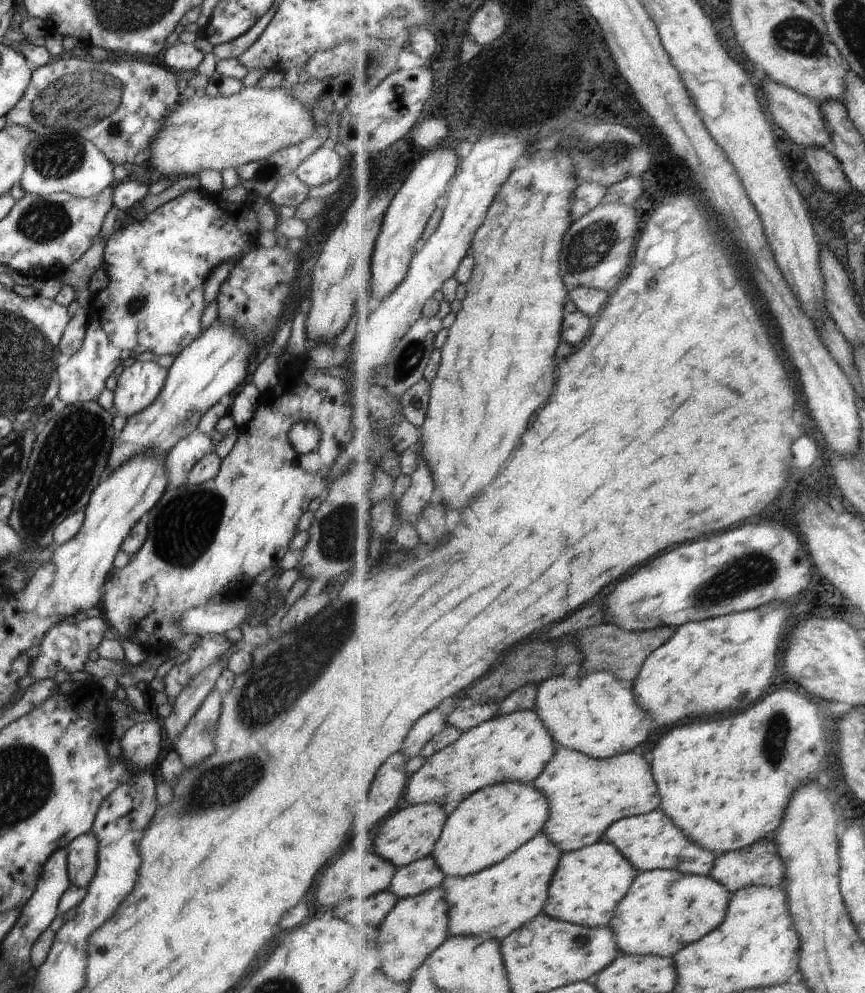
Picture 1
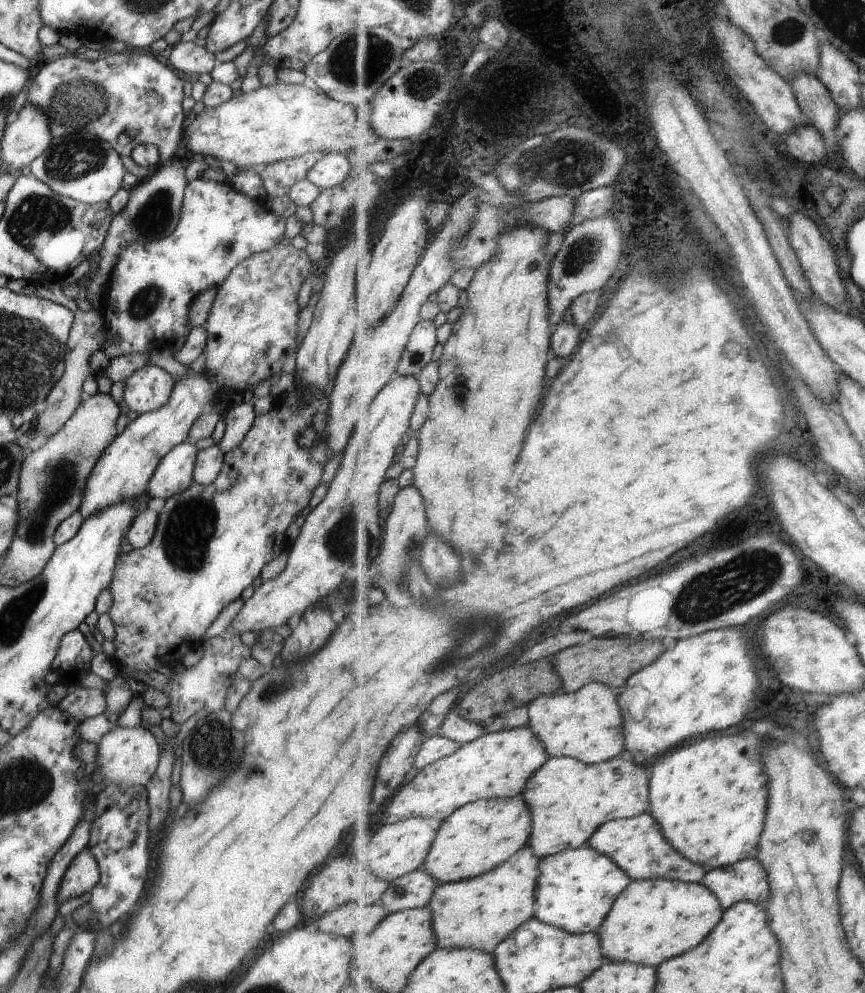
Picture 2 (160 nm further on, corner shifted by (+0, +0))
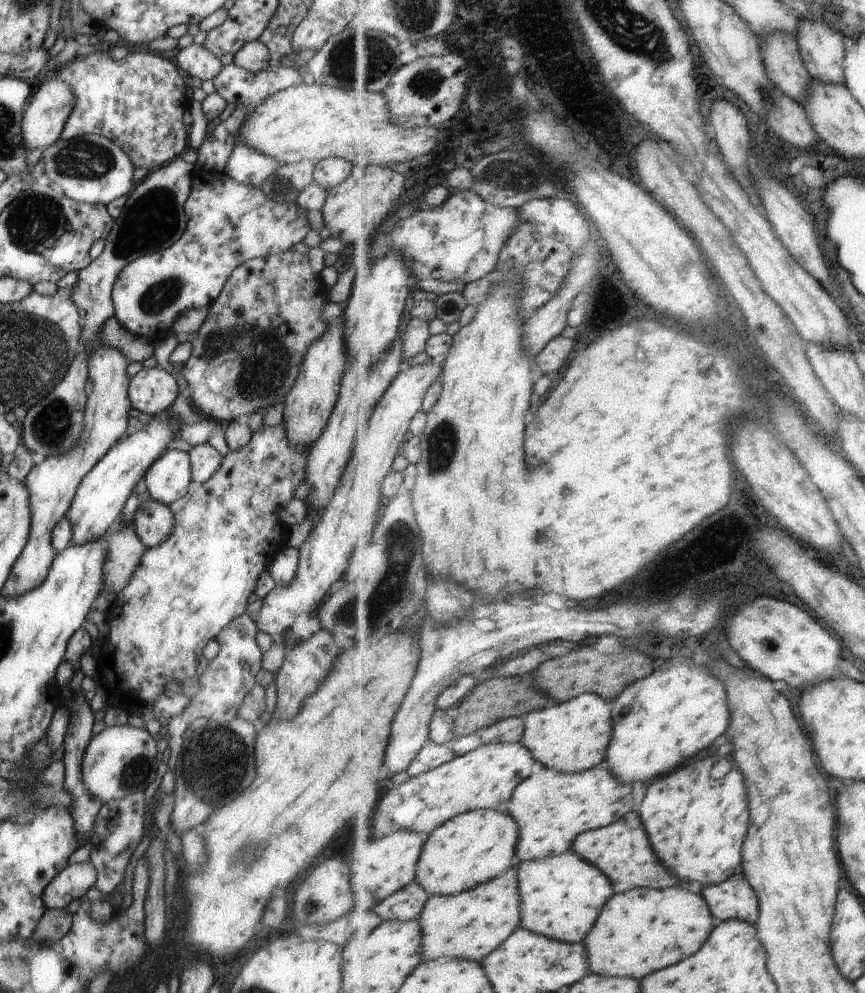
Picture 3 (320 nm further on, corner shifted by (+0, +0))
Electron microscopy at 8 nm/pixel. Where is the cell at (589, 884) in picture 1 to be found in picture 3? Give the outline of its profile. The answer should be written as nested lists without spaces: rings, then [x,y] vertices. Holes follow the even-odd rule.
[[[572,850],[557,857],[523,861],[519,882],[522,884],[522,926],[564,943],[582,943],[616,894],[610,877]]]

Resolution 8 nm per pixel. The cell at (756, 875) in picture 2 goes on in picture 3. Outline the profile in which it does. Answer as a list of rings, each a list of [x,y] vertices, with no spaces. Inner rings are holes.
[[[737,874],[726,882],[703,887],[699,891],[722,922],[735,920],[758,924],[760,898],[745,874]]]

